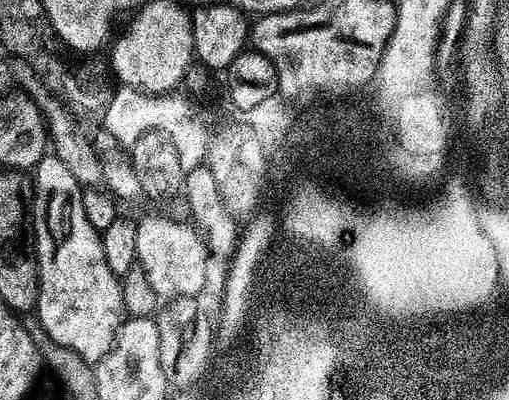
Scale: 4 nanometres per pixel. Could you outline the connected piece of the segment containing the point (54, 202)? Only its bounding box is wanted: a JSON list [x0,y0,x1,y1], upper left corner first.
[31,152,123,364]

